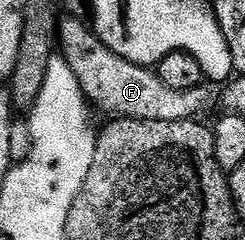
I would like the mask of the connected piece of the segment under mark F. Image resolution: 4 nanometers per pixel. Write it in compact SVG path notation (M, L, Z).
M65 17L56 25L56 49L67 61L72 74L79 81L85 100L94 109L96 107L106 113L114 113L110 115L118 119L176 123L197 118L198 112L209 103L210 93L206 87L175 91L158 78L153 68L120 59L120 55L111 51L87 22L85 25L74 17Z

